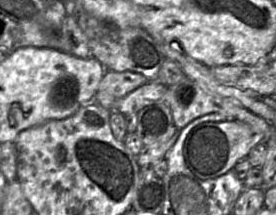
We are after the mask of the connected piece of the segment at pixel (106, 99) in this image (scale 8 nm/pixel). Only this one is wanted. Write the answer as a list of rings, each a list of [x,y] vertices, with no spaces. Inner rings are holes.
[[[106,71],[99,83],[94,102],[112,111],[116,100],[149,82],[147,78],[137,72]]]

